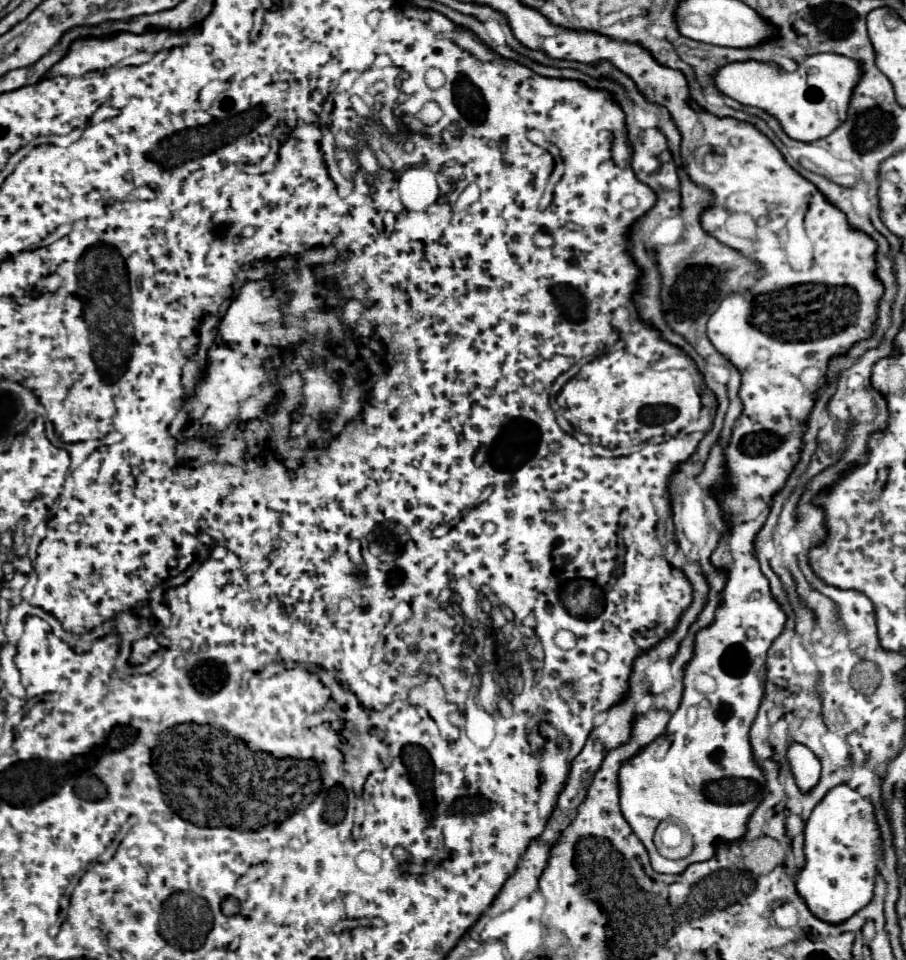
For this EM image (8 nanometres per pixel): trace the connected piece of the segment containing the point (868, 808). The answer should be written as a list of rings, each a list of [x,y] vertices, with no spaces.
[[[838,784],[814,808],[810,820],[806,822],[804,836],[806,836],[806,842],[804,842],[806,866],[802,868],[802,872],[796,878],[798,894],[806,900],[808,908],[812,910],[814,916],[818,916],[826,922],[832,922],[832,924],[844,922],[846,918],[850,918],[852,914],[862,910],[872,900],[874,880],[876,880],[876,874],[880,872],[876,846],[882,842],[882,838],[880,838],[880,828],[878,828],[878,822],[874,816],[874,806],[858,790],[850,788],[848,784]]]

